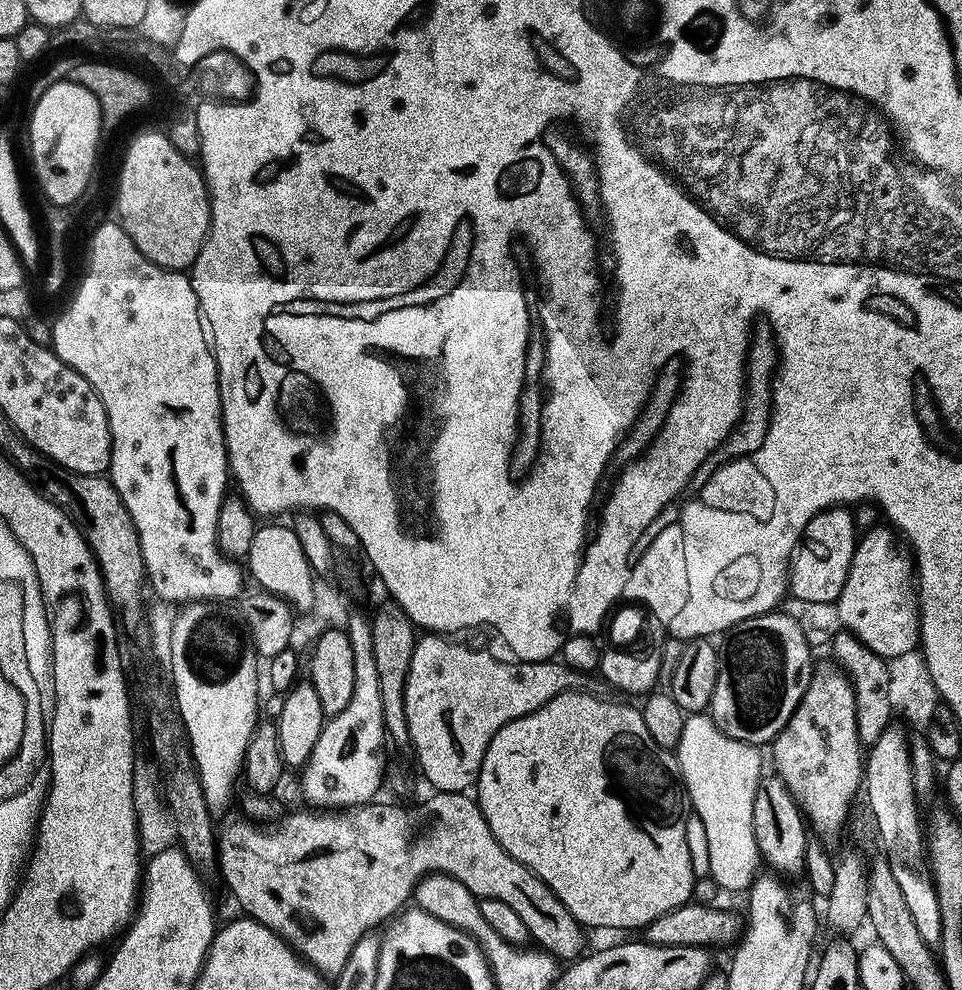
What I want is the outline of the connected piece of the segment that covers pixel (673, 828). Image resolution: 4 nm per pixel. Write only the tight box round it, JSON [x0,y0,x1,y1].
[474,691,692,929]

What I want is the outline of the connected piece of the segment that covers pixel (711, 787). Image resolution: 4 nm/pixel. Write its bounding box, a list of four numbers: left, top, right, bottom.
[674,712,762,891]

